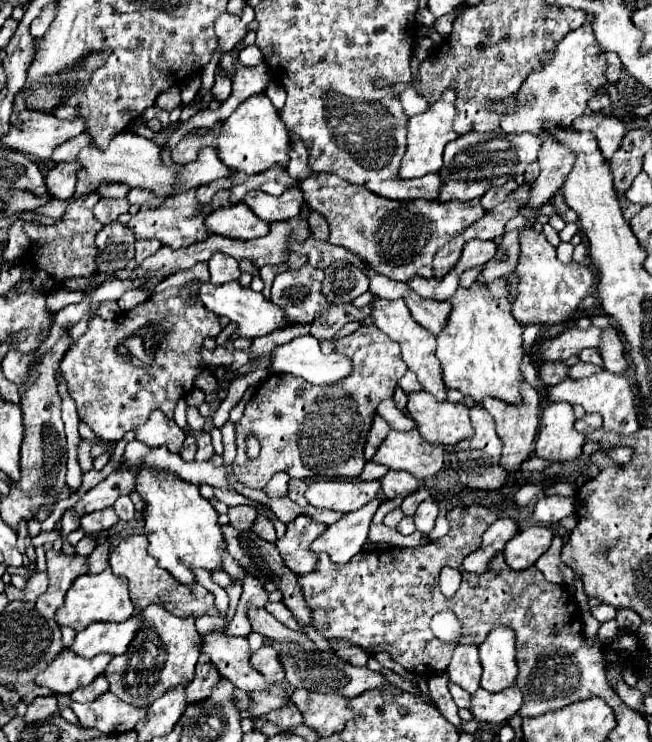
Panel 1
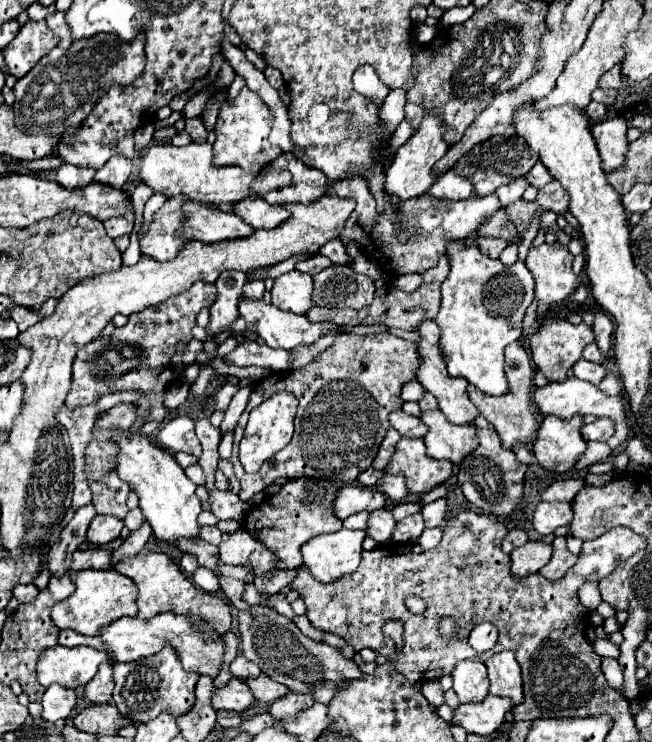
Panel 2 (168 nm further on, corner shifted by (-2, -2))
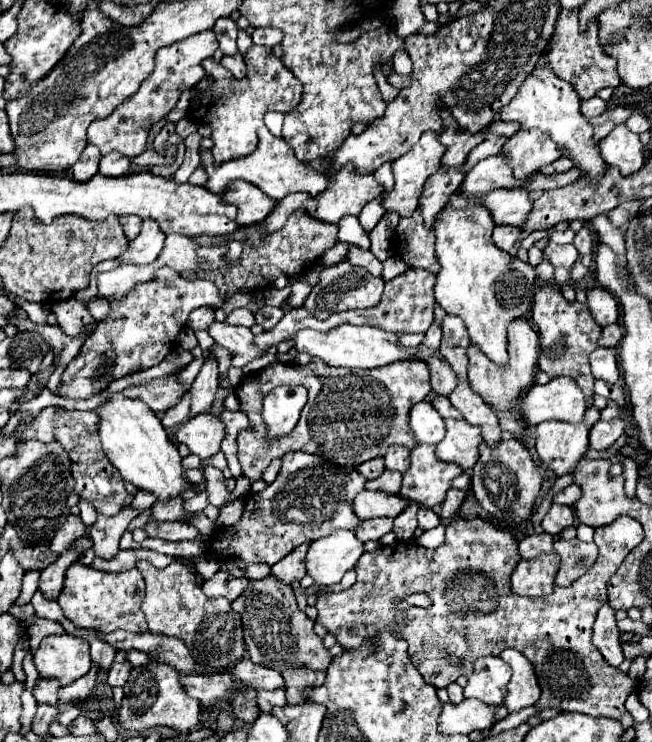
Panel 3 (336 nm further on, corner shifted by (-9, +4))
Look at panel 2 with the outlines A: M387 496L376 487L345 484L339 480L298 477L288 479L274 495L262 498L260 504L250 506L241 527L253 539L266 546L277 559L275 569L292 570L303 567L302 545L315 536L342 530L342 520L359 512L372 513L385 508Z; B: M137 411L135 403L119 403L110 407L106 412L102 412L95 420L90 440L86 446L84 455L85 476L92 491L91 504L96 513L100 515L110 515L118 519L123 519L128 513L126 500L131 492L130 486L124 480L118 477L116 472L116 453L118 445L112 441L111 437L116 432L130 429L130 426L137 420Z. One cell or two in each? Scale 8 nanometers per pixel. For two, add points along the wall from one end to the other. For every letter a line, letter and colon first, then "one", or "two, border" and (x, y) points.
A: two, border (345, 484), (338, 489), (334, 497), (334, 514), (341, 520)
B: one

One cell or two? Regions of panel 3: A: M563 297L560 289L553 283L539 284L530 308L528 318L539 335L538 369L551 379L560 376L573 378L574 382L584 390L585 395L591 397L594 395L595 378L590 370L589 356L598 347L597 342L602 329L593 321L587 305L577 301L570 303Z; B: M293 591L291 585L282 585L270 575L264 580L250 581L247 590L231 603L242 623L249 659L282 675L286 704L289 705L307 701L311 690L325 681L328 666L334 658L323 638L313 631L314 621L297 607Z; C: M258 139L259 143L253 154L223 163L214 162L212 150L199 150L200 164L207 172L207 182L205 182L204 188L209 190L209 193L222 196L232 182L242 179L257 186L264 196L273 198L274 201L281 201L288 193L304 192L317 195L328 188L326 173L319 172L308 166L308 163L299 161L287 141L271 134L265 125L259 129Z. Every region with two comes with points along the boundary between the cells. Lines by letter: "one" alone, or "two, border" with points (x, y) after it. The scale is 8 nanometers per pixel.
A: one
B: two, border (325, 673), (317, 669), (289, 668), (281, 674)
C: one

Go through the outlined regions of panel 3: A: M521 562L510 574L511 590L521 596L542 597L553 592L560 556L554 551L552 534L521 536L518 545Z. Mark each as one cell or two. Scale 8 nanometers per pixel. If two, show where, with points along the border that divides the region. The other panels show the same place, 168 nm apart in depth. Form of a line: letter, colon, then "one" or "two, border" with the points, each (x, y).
A: two, border (553, 551), (541, 552), (535, 557), (522, 559)

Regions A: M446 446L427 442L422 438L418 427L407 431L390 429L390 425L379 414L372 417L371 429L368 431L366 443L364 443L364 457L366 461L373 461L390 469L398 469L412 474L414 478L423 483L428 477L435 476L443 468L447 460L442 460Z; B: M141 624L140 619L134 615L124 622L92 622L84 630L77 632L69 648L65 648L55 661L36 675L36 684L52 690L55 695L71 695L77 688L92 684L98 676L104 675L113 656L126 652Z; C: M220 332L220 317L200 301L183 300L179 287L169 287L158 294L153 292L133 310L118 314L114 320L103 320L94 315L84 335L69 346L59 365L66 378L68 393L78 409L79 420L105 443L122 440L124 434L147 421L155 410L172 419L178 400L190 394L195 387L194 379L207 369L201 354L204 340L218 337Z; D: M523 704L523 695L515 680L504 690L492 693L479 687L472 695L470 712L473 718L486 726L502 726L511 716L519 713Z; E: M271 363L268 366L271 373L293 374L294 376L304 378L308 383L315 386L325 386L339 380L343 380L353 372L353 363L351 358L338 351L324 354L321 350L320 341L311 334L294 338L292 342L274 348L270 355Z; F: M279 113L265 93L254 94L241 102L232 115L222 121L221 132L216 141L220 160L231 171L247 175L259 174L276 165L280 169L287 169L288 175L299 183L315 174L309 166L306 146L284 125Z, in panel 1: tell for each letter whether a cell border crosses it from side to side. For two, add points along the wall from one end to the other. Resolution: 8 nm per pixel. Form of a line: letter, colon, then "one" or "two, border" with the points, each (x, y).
A: two, border (391, 429), (378, 444), (370, 458), (371, 460)
B: two, border (68, 648), (83, 657), (89, 658), (102, 652), (109, 653), (112, 656)
C: one
D: one
E: one
F: two, border (293, 135), (288, 149), (287, 168)

